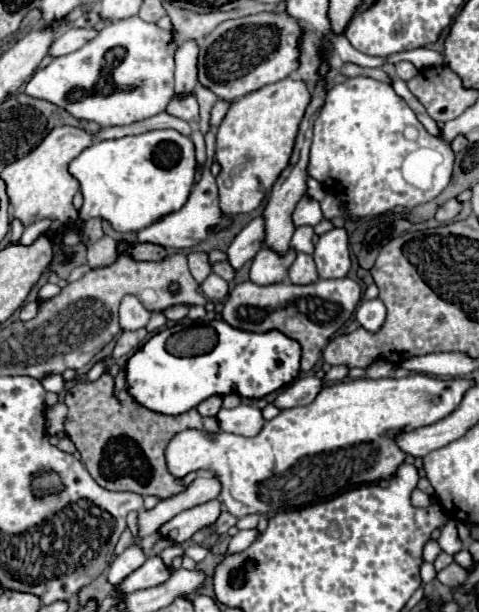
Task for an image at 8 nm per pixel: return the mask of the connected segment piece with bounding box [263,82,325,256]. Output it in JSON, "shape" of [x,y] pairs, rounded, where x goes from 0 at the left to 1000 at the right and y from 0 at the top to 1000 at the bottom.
{"shape":[[[666,134],[658,150],[653,150],[653,160],[649,160],[649,170],[641,173],[641,183],[637,183],[637,193],[628,199],[628,209],[624,209],[624,219],[620,219],[620,232],[616,232],[616,245],[612,245],[612,255],[603,261],[603,271],[587,281],[587,288],[578,291],[578,297],[570,301],[570,310],[562,314],[562,324],[557,324],[557,333],[553,333],[553,343],[549,343],[549,359],[553,359],[553,389],[549,389],[549,402],[578,412],[582,418],[595,418],[595,412],[603,412],[603,395],[608,395],[608,386],[616,379],[616,369],[608,363],[608,346],[616,340],[616,333],[624,330],[624,324],[637,317],[637,294],[641,294],[641,261],[645,261],[645,239],[649,239],[649,216],[653,216],[653,196],[658,190],[670,183],[670,173],[674,173],[674,160],[678,160],[678,150],[674,150],[674,137],[678,134]]]}

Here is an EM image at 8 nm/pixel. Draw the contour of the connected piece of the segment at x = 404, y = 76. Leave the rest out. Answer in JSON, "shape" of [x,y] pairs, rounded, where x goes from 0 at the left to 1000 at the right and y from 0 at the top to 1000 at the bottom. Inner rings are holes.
{"shape":[[[833,101],[833,105],[825,105],[825,111],[829,111],[829,124],[833,124],[837,131],[846,131],[846,134],[875,118],[858,101]]]}

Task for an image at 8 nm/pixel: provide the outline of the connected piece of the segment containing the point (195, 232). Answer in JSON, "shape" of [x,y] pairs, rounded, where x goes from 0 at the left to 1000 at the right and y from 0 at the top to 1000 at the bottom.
{"shape":[[[441,216],[428,219],[428,232],[432,232],[432,265],[424,271],[424,284],[420,284],[420,294],[407,301],[407,307],[399,310],[395,317],[395,327],[390,333],[370,343],[370,346],[357,346],[353,353],[340,353],[336,359],[319,363],[315,369],[299,373],[286,379],[286,395],[315,395],[315,399],[332,399],[340,405],[365,405],[365,408],[378,408],[378,405],[399,405],[415,395],[424,395],[432,389],[432,379],[445,373],[445,376],[461,376],[478,366],[478,356],[461,356],[461,343],[457,343],[457,327],[453,327],[453,301],[449,301],[449,291],[441,284],[441,268],[445,268],[445,248],[449,248],[449,222]]]}

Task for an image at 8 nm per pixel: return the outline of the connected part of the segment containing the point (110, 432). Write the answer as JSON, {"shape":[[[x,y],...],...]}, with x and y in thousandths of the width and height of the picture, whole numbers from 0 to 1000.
{"shape":[[[219,605],[198,624],[165,624],[140,637],[136,660],[144,676],[136,683],[136,709],[157,725],[169,755],[207,794],[240,804],[286,804],[299,814],[328,810],[332,817],[349,817],[353,804],[374,804],[386,794],[386,784],[365,784],[349,771],[340,735],[353,716],[390,699],[453,706],[453,686],[424,683],[411,670],[344,680],[286,660],[278,650],[248,657],[236,644],[236,627],[232,608]]]}

